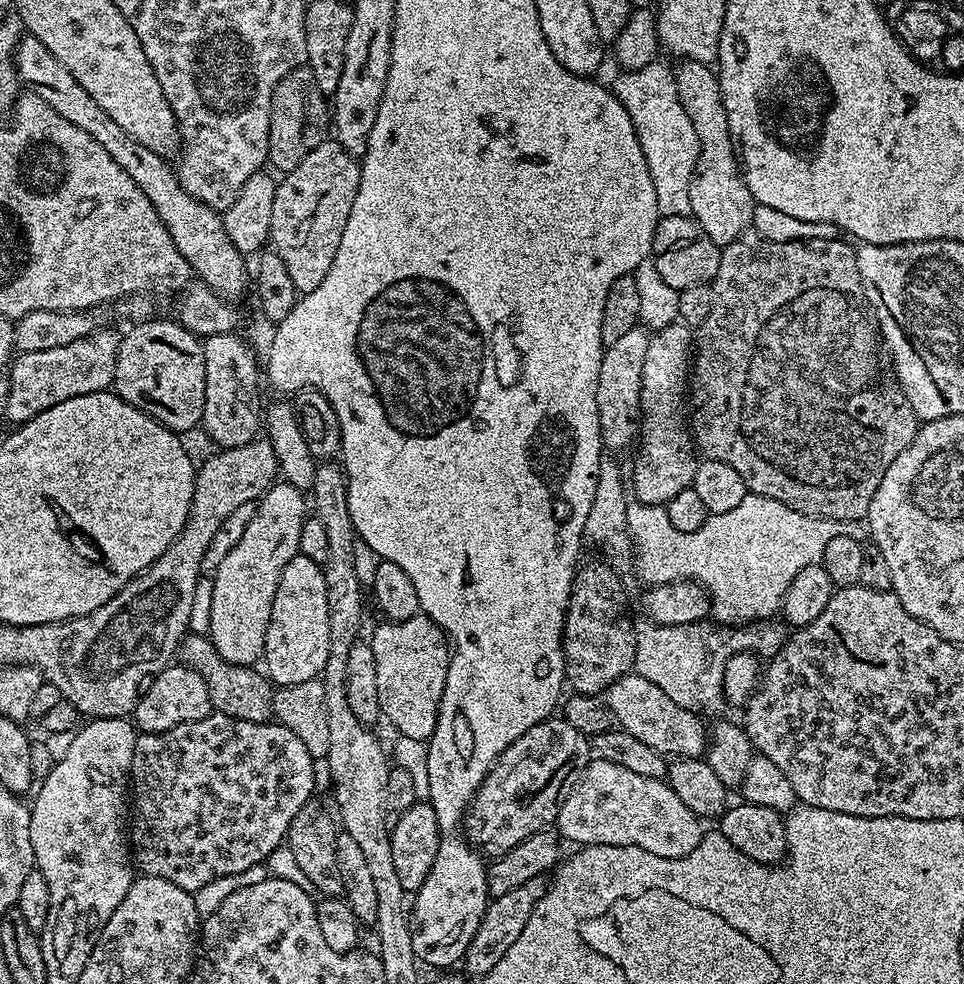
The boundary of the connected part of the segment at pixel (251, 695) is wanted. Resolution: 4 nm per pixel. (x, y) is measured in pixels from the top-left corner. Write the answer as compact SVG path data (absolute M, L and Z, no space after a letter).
M185 635L180 641L178 660L185 668L193 668L195 672L202 674L202 682L206 682L206 690L210 690L210 702L215 711L255 724L267 724L273 719L272 681L263 671L255 672L255 667L226 662L207 636Z

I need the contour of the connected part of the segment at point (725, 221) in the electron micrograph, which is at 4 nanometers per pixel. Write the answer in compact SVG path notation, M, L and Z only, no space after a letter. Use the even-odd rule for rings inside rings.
M681 59L677 64L680 65L675 65L674 71L678 98L700 143L694 178L690 178L690 215L700 223L702 230L706 230L706 234L710 234L715 244L723 246L749 231L754 201L744 181L742 165L734 147L726 106L722 102L719 75L709 65L697 60Z

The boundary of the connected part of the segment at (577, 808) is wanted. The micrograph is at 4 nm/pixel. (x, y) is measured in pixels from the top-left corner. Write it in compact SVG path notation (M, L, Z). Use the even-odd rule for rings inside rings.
M595 758L589 759L580 781L562 802L555 827L565 841L573 840L576 846L638 846L658 854L658 858L690 854L706 834L700 817L682 803L682 798L664 780L642 778L642 774L614 766L614 762Z

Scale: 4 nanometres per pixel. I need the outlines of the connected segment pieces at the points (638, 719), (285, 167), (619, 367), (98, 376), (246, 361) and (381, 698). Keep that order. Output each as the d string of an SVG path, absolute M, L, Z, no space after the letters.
M635 674L615 680L606 693L606 703L612 712L613 721L623 731L634 734L646 742L653 750L658 750L666 758L703 757L710 743L710 732L697 713L686 710L669 698L654 682L646 682L646 678Z
M307 66L290 70L290 74L286 74L286 78L282 78L282 82L278 82L270 102L267 163L273 164L271 167L280 174L294 170L294 166L298 166L298 162L302 162L302 158L306 158L306 154L310 154L310 150L314 150L314 146L329 139L329 136L330 100L329 97L322 94L322 90L318 90L318 81L314 78L314 70L310 70Z
M637 326L634 330L629 330L627 334L619 342L614 342L614 346L605 348L604 357L602 358L602 370L598 370L598 422L600 423L600 439L603 447L608 450L616 450L612 448L624 448L628 443L637 439L640 431L640 399L642 398L642 366L646 363L646 350L648 349L648 341L650 332L647 327Z
M105 326L86 334L86 338L78 338L78 342L70 342L67 346L19 353L11 361L10 371L7 373L10 398L6 398L3 419L8 419L9 425L19 426L42 414L42 410L50 410L50 406L66 402L66 398L109 391L116 382L114 370L121 339L119 331L116 333L112 326Z
M227 332L226 334L214 334L213 336L203 337L204 357L206 358L206 406L204 407L204 419L202 421L202 428L208 431L208 436L214 443L220 444L221 449L237 448L243 444L248 444L250 441L257 439L258 433L262 428L262 404L260 408L260 380L262 384L262 372L256 369L256 356L252 353L252 348L246 341L240 337L236 332Z
M423 614L399 622L380 622L370 635L374 650L374 666L378 666L378 702L380 714L389 720L399 735L427 742L434 734L438 722L438 710L442 702L442 690L446 686L448 663L452 661L450 641L433 620Z

